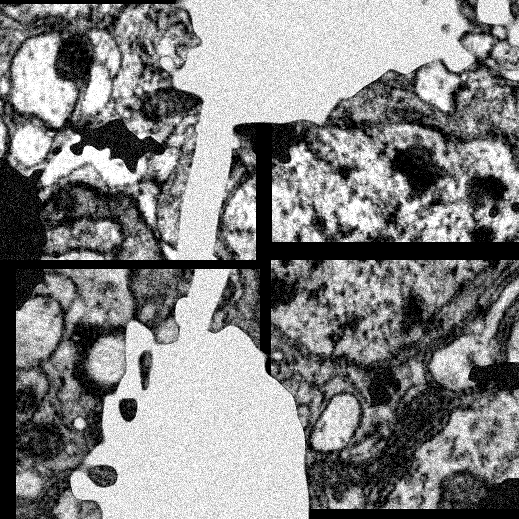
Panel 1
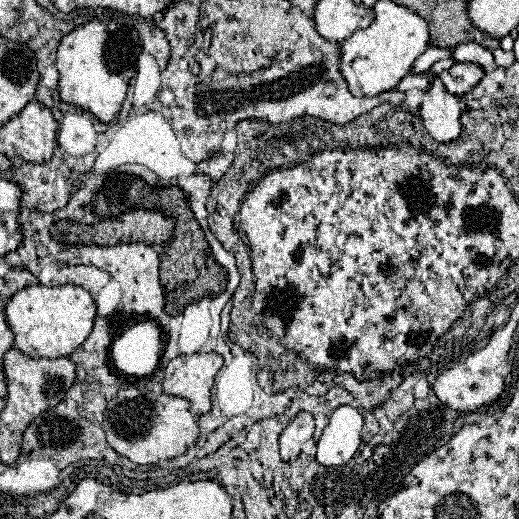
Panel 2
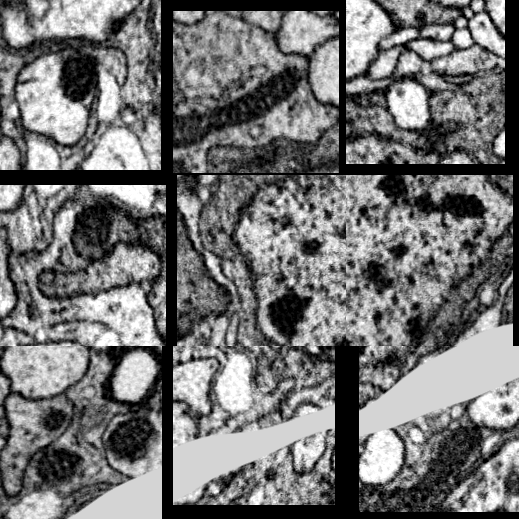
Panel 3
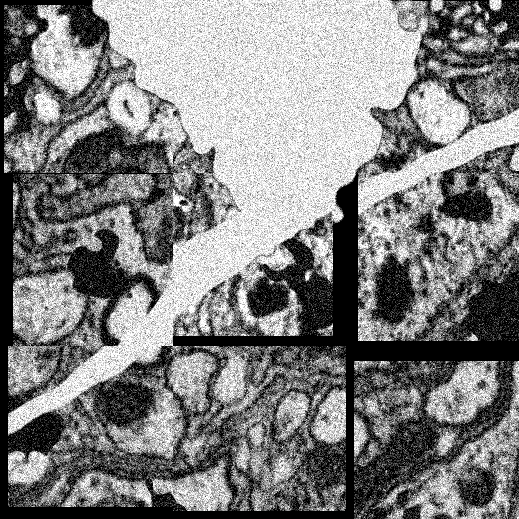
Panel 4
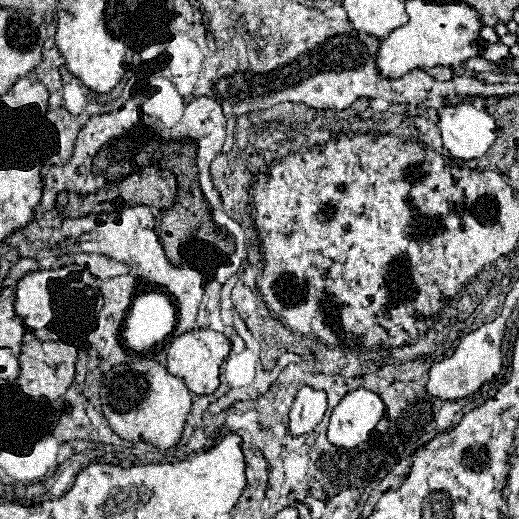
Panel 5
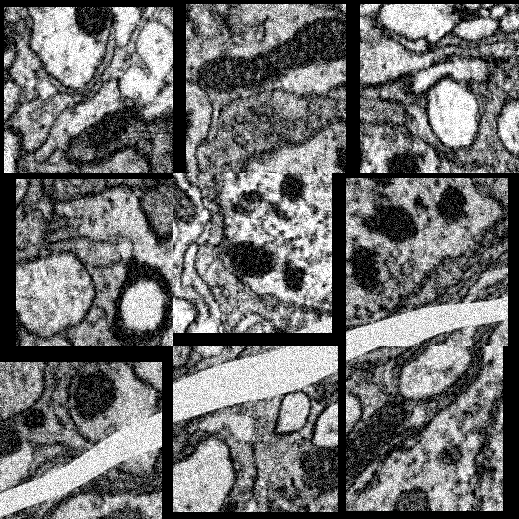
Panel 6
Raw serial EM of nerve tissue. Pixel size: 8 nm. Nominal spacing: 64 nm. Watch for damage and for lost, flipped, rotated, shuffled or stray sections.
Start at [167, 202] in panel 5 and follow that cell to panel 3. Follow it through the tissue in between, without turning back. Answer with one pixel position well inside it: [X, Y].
[136, 264]

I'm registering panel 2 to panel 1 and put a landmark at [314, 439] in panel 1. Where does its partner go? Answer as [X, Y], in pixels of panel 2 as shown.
[314, 455]

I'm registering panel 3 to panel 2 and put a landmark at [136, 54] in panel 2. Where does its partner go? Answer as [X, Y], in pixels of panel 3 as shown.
[94, 83]

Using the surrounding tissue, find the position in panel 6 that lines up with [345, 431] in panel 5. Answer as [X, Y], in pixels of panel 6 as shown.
[326, 436]

